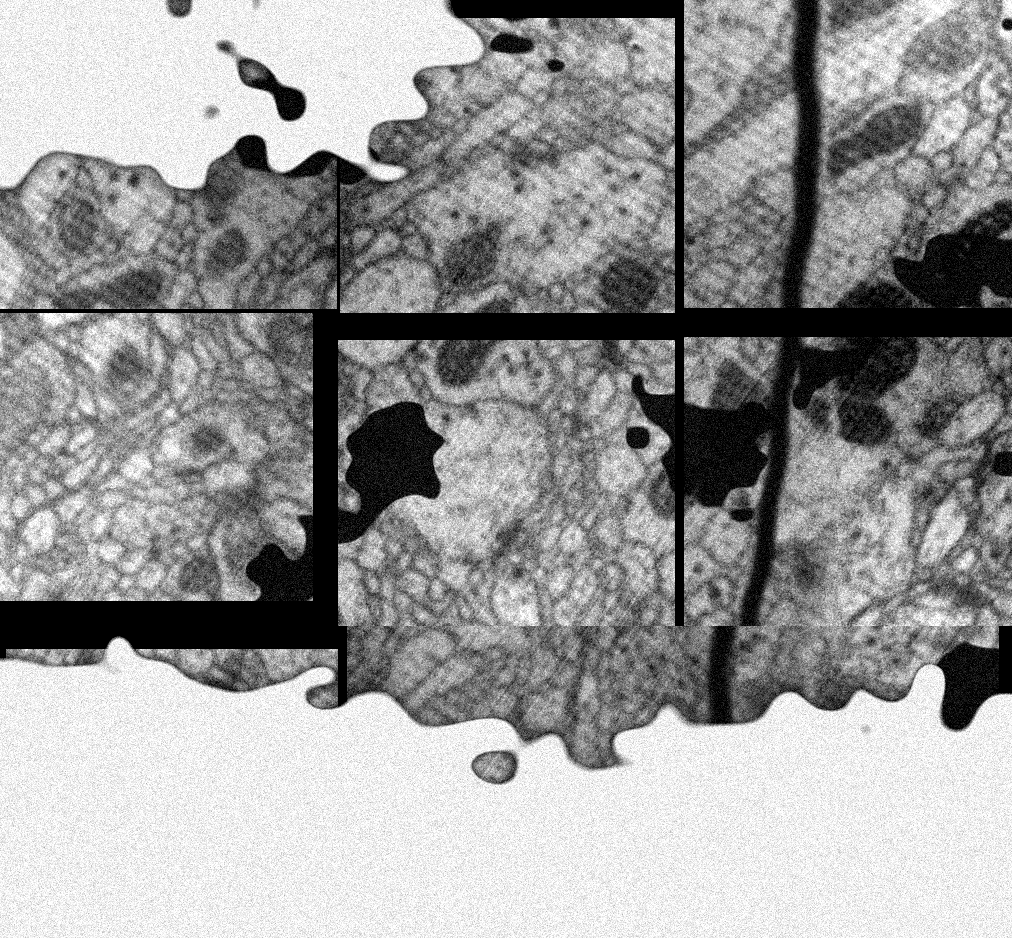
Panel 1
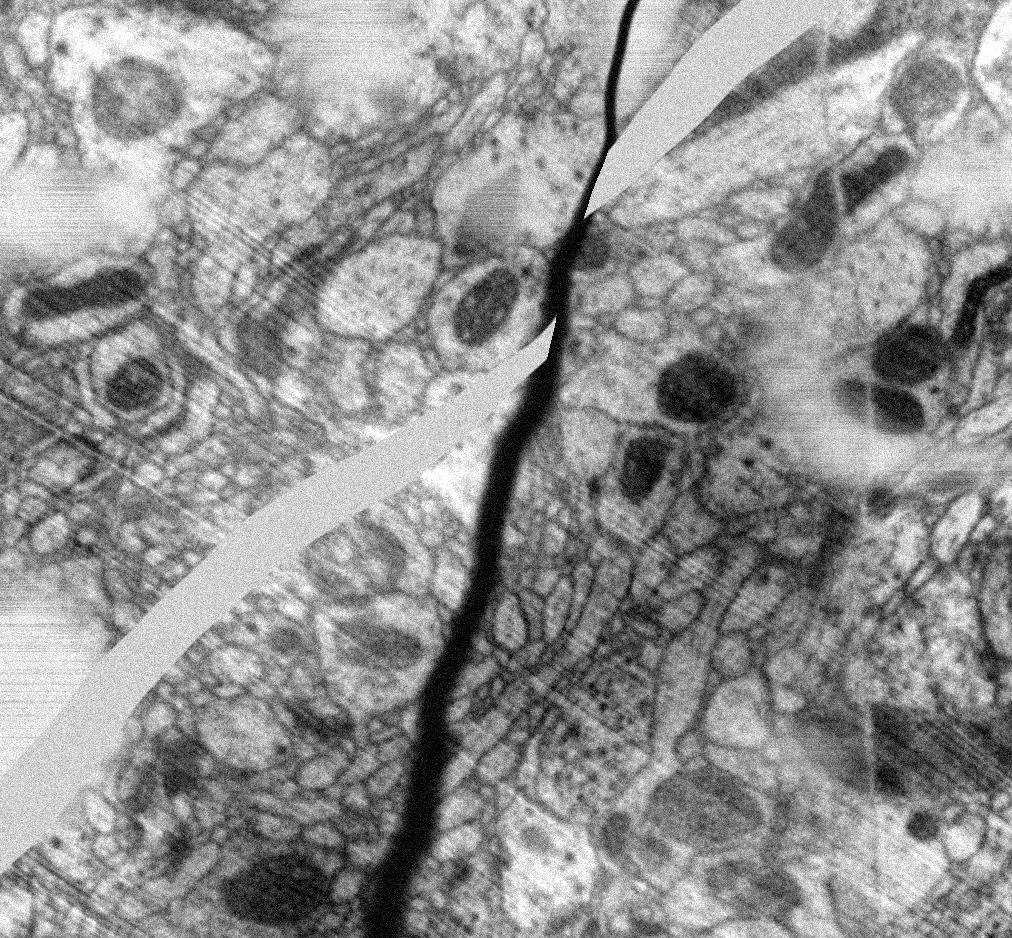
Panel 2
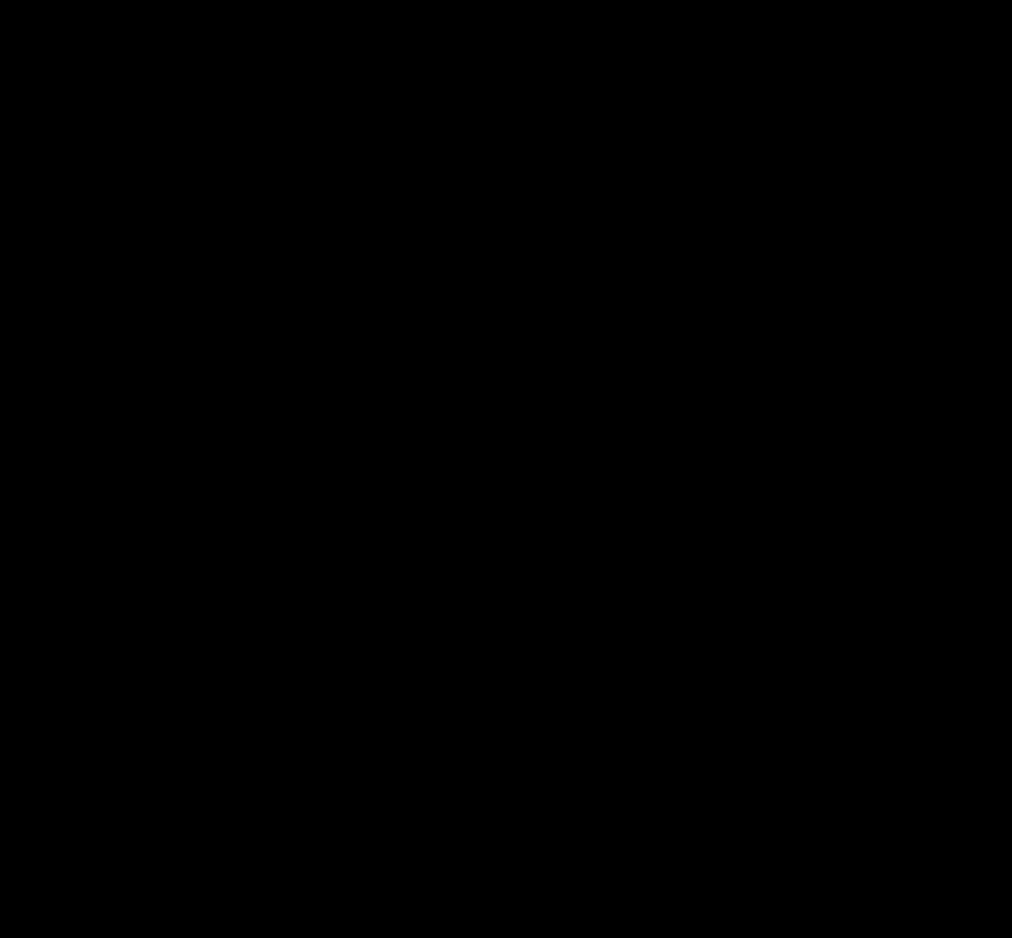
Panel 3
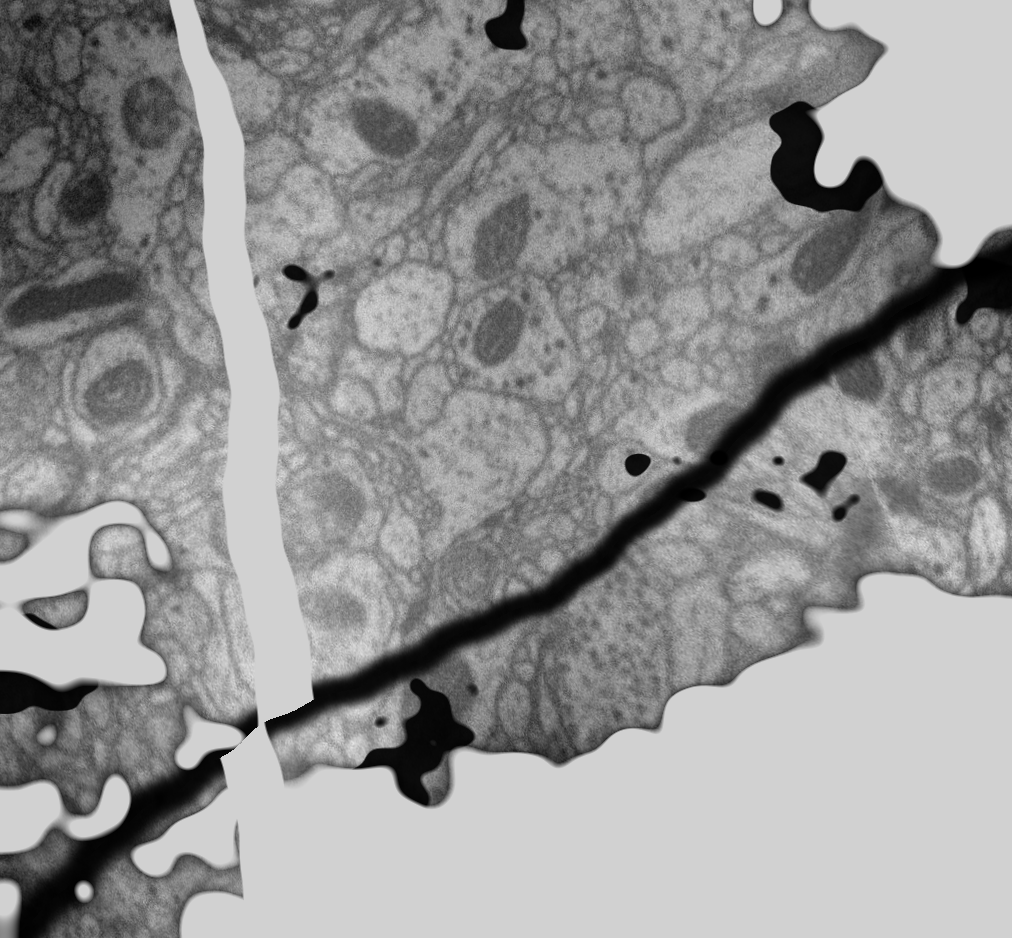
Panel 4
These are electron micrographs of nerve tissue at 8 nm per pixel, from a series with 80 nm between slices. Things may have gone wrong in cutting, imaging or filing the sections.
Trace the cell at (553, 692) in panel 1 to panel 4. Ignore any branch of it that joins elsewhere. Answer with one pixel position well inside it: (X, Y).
(516, 708)

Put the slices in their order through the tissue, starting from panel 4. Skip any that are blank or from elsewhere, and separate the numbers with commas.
4, 2, 1

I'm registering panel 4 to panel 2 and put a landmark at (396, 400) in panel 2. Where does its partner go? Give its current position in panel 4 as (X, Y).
(419, 408)

